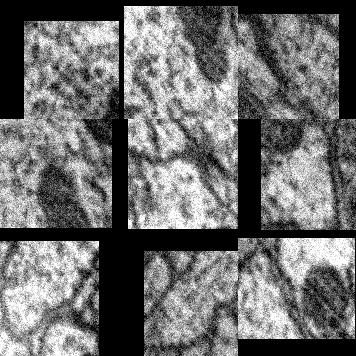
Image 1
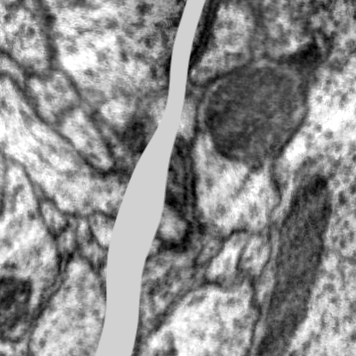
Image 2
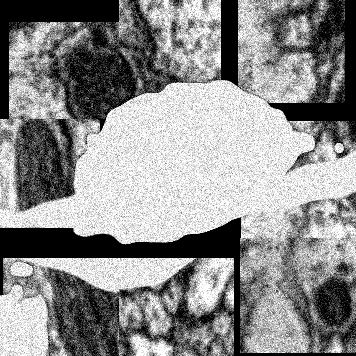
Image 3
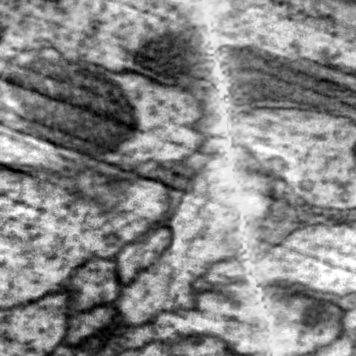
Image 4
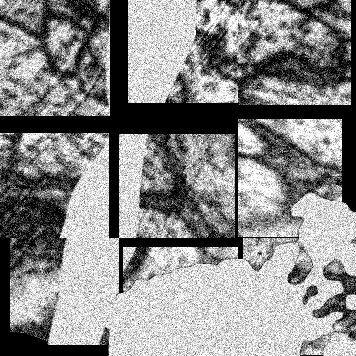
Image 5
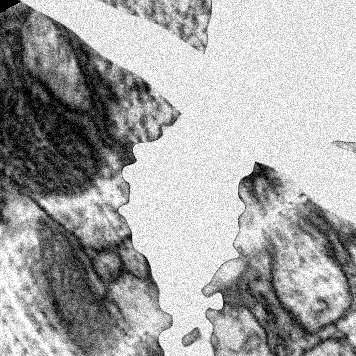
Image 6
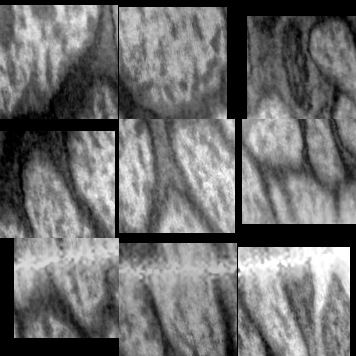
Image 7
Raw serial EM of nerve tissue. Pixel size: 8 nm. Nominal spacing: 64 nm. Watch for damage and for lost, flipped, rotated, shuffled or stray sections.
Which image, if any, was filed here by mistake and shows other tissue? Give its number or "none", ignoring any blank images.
7

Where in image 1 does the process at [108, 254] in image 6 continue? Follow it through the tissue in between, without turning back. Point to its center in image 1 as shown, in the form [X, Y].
[135, 126]

